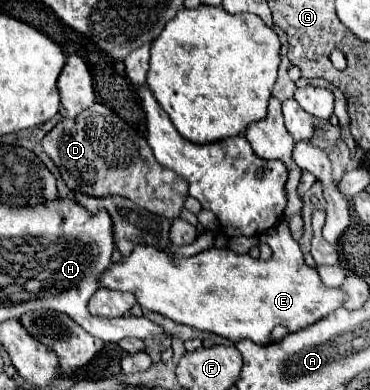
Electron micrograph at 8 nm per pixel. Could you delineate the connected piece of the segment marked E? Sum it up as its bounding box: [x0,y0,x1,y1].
[99,221,345,345]

